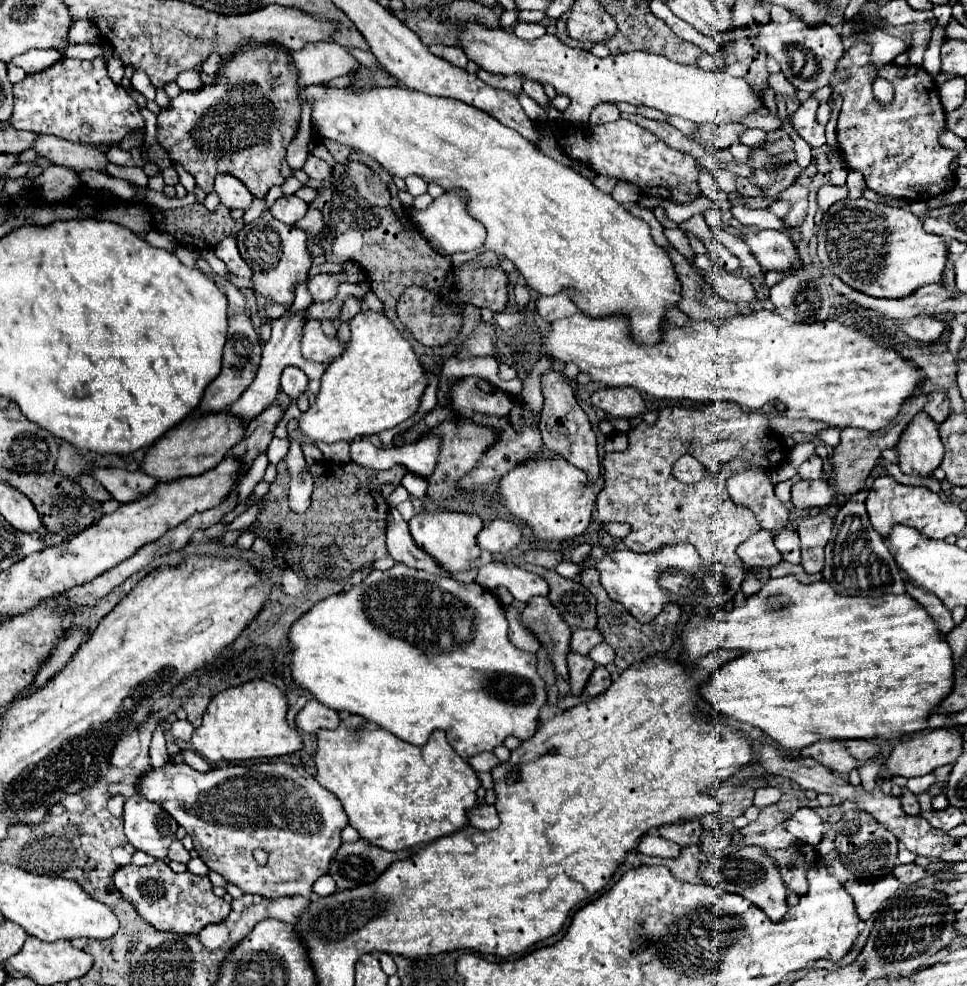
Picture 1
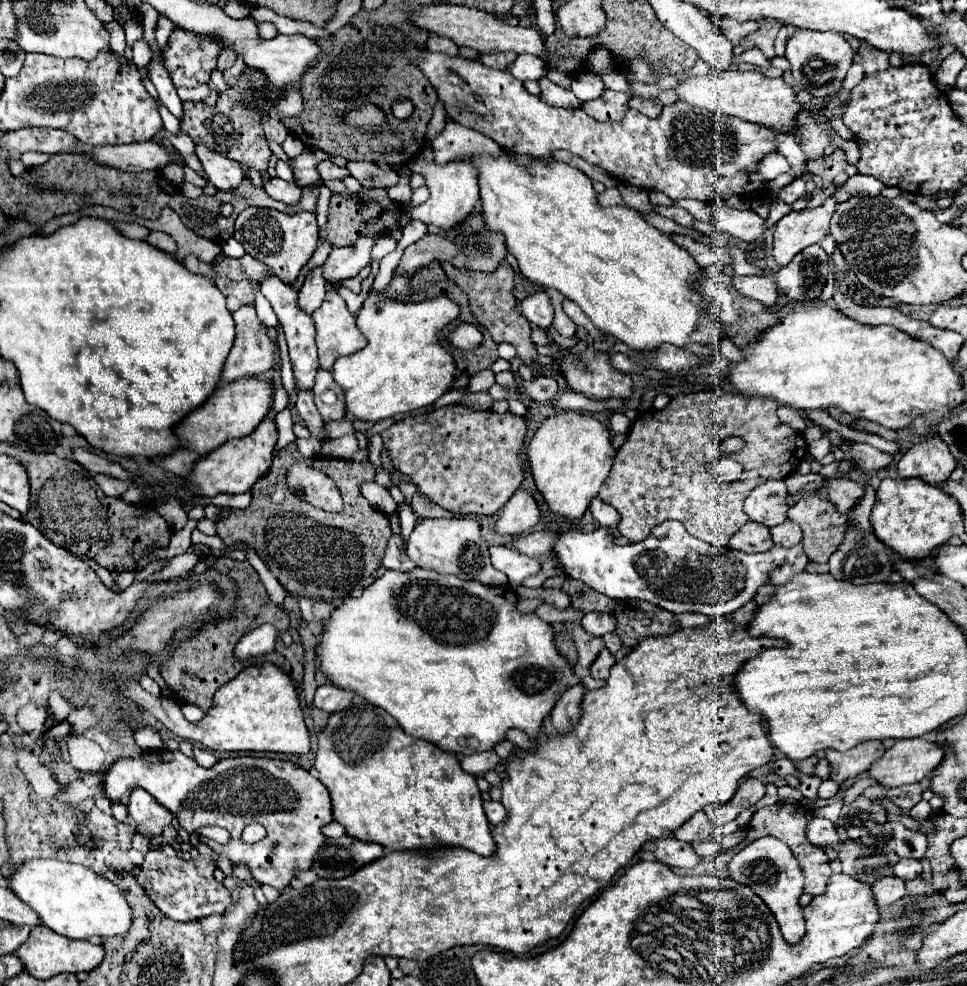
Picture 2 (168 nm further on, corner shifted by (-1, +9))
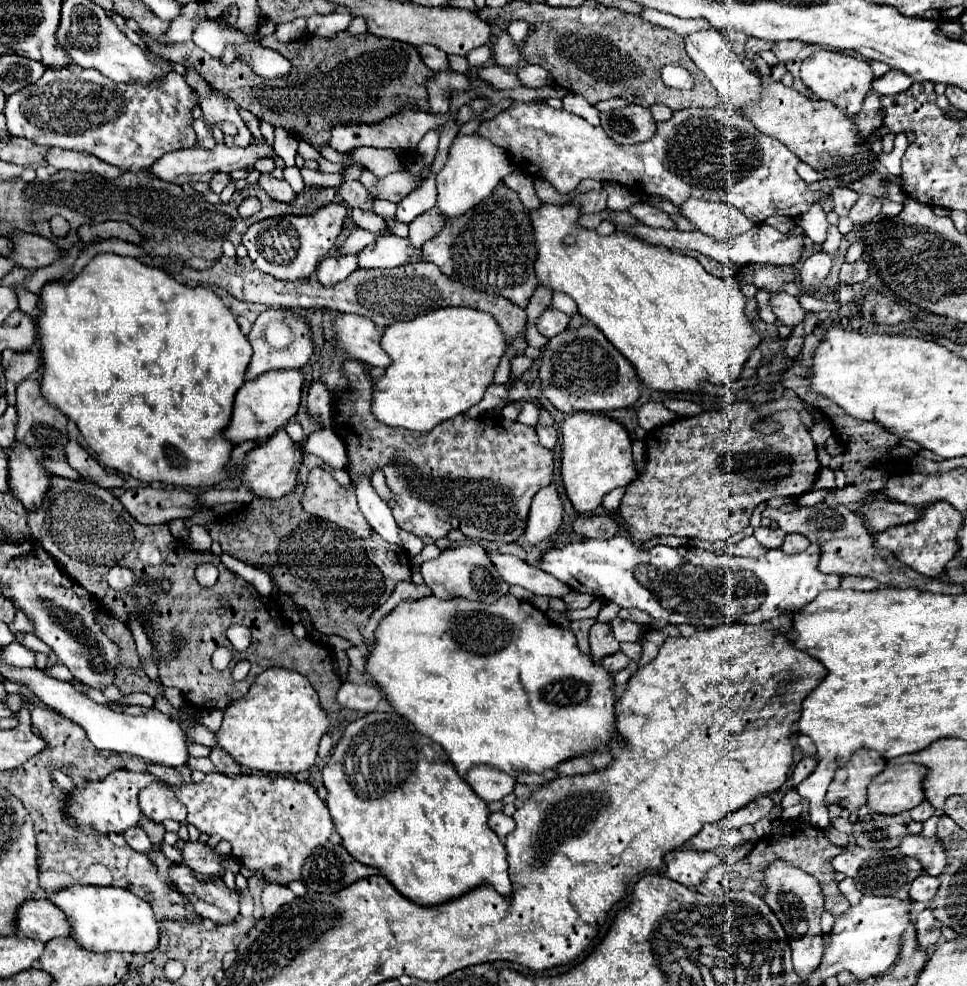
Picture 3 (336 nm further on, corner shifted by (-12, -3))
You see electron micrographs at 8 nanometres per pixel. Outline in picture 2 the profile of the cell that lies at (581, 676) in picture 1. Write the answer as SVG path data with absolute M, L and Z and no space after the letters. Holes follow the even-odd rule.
M574 624L572 636L574 636L574 644L578 648L578 664L590 666L596 660L598 652L604 648L604 640L600 636L588 634L580 624Z

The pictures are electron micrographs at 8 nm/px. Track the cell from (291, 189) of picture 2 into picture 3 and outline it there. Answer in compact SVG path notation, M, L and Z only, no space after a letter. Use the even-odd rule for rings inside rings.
M263 174L263 176L261 176L259 186L261 186L267 194L271 194L273 200L279 200L279 202L291 204L291 200L295 200L295 196L297 196L297 194L293 192L293 188L291 188L285 180L277 180L277 178L269 176L269 174Z

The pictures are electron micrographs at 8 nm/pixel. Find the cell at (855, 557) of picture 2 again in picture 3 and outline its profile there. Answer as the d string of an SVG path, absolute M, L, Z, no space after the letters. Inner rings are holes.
M843 576L841 578L841 588L851 588L851 590L877 590L879 582L871 580L869 576Z

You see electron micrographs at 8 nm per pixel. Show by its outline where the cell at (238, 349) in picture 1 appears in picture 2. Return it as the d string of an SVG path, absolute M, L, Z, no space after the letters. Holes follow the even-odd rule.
M242 306L240 310L236 310L234 322L236 322L236 340L234 340L234 346L226 360L226 366L222 372L222 382L232 382L242 376L260 376L260 374L270 372L278 364L278 346L268 336L266 326L258 320L254 306Z

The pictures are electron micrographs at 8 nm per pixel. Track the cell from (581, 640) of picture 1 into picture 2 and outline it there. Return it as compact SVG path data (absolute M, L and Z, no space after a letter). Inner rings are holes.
M588 612L582 622L580 622L586 632L590 632L592 636L604 636L608 632L614 632L616 630L616 620L612 614L606 614L606 612Z

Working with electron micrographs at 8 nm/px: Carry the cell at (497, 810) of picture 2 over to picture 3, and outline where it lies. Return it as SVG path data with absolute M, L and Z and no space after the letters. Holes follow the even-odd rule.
M493 812L489 814L489 826L501 840L505 840L505 836L515 828L515 820L511 816L505 816L503 812Z

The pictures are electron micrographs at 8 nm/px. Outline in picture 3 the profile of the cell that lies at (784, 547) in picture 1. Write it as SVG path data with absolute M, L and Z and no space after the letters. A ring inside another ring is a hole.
M787 534L781 550L783 550L785 554L795 554L795 552L807 550L809 544L811 544L811 542L809 542L805 536L801 536L801 534Z

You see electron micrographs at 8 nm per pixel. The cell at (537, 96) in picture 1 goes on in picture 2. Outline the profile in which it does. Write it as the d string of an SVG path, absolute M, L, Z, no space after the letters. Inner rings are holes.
M540 78L540 88L542 88L542 98L552 104L552 106L564 106L564 108L580 108L582 102L568 90L568 88L562 88L554 82L550 82L548 78Z

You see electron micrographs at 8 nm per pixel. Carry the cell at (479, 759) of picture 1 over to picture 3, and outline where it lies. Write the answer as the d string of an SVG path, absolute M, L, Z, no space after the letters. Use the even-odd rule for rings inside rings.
M487 766L471 768L471 772L465 774L465 780L485 802L503 800L507 794L513 792L513 786L515 786L513 776L509 776L507 772L503 774L497 768L487 768Z

